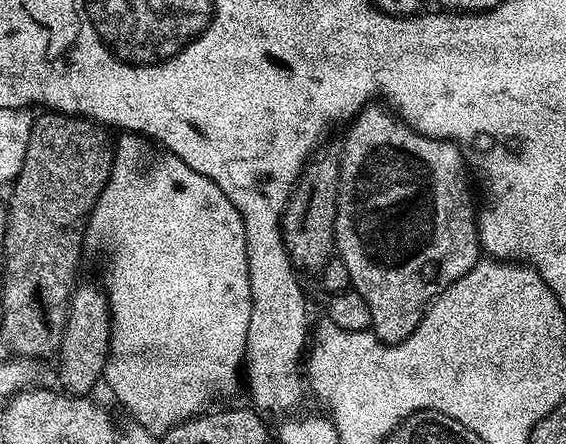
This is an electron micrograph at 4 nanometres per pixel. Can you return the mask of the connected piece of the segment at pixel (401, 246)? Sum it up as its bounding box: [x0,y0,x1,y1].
[335,104,482,344]

